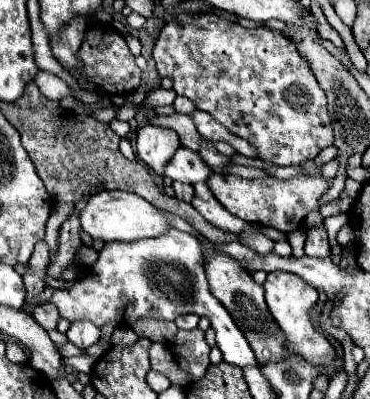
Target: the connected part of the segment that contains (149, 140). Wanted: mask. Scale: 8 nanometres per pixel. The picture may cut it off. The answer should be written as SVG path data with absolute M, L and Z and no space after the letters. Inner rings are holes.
M152 124L138 128L138 140L136 140L138 158L144 160L156 174L160 176L164 174L166 164L172 160L178 148L180 140L174 130L158 128Z

